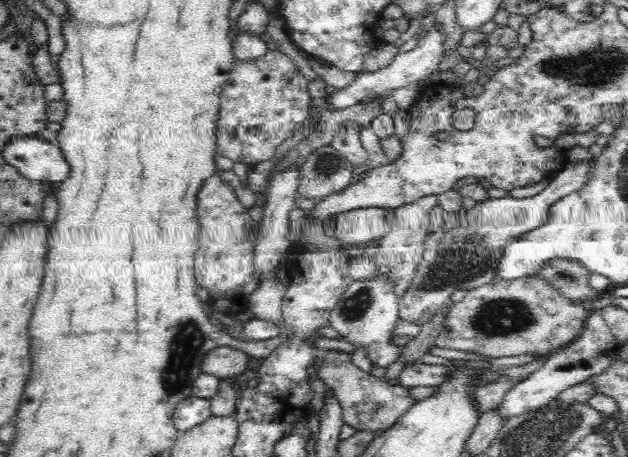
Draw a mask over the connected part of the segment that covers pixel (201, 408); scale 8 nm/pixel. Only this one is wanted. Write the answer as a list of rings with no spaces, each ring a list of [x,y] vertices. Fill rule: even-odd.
[[[191,395],[177,405],[173,412],[172,421],[180,434],[204,423],[211,414],[210,399]]]

